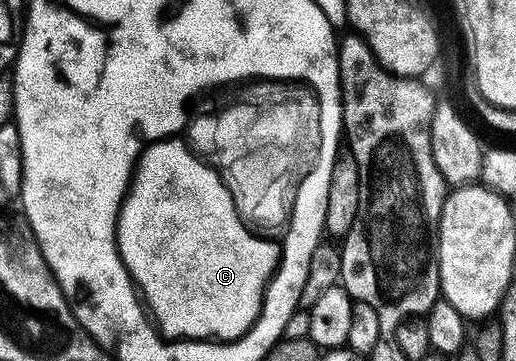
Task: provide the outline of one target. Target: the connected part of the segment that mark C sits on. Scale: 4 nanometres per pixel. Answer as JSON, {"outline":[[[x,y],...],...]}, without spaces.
{"outline":[[[171,137],[159,139],[156,143],[148,143],[138,156],[138,166],[134,168],[134,177],[130,181],[130,189],[122,200],[122,208],[118,214],[118,252],[126,271],[140,292],[157,330],[170,341],[233,341],[239,339],[256,321],[262,308],[262,294],[266,292],[274,271],[278,267],[280,247],[273,238],[263,237],[250,230],[242,218],[236,213],[236,205],[232,201],[229,189],[219,177],[218,172],[204,159],[199,159],[181,138]]]}

